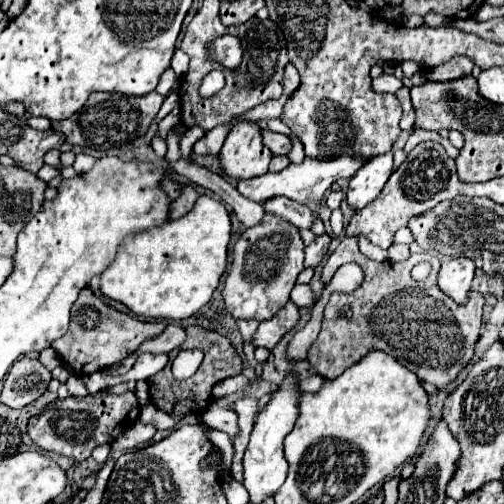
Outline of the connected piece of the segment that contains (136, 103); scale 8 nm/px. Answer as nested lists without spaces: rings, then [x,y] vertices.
[[[156,91],[142,95],[142,97],[130,97],[120,93],[92,93],[90,99],[84,103],[80,111],[76,111],[70,119],[64,121],[52,121],[52,129],[64,133],[66,141],[74,147],[90,147],[90,149],[112,149],[132,143],[134,139],[146,135],[154,115],[164,103],[164,95],[158,95]]]

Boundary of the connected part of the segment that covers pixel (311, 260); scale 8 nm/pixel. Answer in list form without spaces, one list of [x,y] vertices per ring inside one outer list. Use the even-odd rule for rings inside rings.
[[[326,233],[316,237],[316,241],[306,247],[306,261],[304,261],[304,265],[312,267],[312,269],[318,267],[322,263],[322,259],[326,257],[326,253],[328,253],[328,245],[330,245],[330,237]]]

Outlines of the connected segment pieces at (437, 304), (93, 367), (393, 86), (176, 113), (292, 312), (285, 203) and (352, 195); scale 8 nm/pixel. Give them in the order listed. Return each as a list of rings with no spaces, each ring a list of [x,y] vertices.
[[[344,237],[340,241],[336,251],[328,257],[322,277],[328,277],[328,267],[340,267],[346,261],[358,263],[362,267],[364,281],[354,293],[330,295],[330,301],[324,309],[322,331],[308,351],[310,365],[322,377],[336,379],[342,371],[358,363],[370,351],[384,351],[416,373],[420,381],[432,383],[436,387],[444,387],[454,381],[474,355],[474,345],[482,325],[484,297],[472,291],[466,305],[456,305],[436,285],[440,269],[438,259],[428,259],[432,265],[430,275],[424,281],[414,281],[410,277],[410,269],[416,263],[416,255],[404,263],[378,263],[360,253],[356,237]]]
[[[84,287],[72,305],[70,327],[64,337],[52,343],[58,357],[72,369],[74,375],[90,375],[132,355],[146,339],[158,337],[166,329],[166,321],[140,321],[126,313],[118,313],[108,307],[100,297],[96,297],[88,287]]]
[[[382,73],[380,77],[372,79],[372,91],[376,93],[396,93],[402,87],[402,81],[398,81],[394,75]]]
[[[175,109],[169,113],[164,119],[158,123],[158,131],[162,139],[166,139],[168,132],[178,123],[180,120],[180,110]]]
[[[286,303],[284,309],[278,311],[276,317],[262,321],[258,331],[252,337],[254,347],[264,347],[264,349],[274,349],[274,345],[298,323],[300,319],[300,309],[294,303]]]
[[[286,197],[268,199],[268,203],[264,203],[264,209],[272,211],[276,215],[282,215],[284,219],[288,219],[298,229],[312,229],[312,225],[314,225],[314,211],[308,209],[308,205],[290,201]]]
[[[390,151],[368,159],[366,165],[350,179],[350,185],[348,185],[346,203],[352,207],[352,211],[360,211],[370,201],[374,201],[380,195],[390,173],[392,173],[392,153]]]

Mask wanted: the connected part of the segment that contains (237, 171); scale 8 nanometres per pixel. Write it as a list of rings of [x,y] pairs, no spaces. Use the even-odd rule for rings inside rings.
[[[240,121],[228,133],[218,159],[226,177],[242,181],[264,175],[272,153],[260,141],[260,127],[256,123]]]

